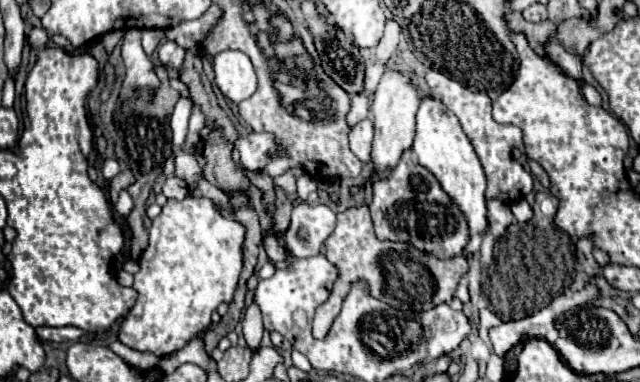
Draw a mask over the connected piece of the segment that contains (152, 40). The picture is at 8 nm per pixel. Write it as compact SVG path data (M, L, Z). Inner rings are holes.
M157 28L144 29L142 31L142 46L148 56L155 51L163 36L164 31Z

